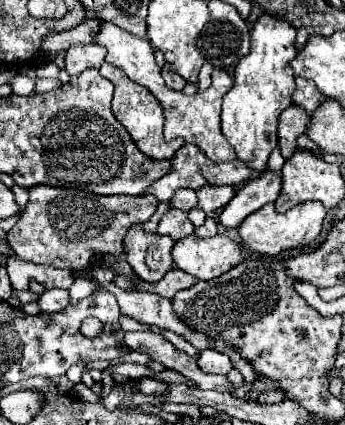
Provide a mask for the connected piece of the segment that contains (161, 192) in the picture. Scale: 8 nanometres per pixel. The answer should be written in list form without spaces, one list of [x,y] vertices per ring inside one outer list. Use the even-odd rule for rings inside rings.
[[[184,144],[176,156],[172,158],[172,172],[160,178],[152,184],[152,194],[156,194],[158,200],[170,200],[174,190],[178,188],[192,188],[198,190],[202,186],[208,186],[208,180],[202,176],[200,168],[210,166],[212,162],[196,148],[194,144]]]

